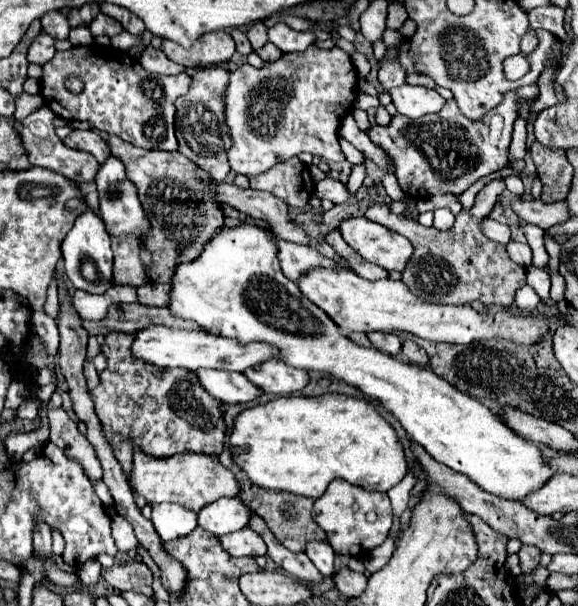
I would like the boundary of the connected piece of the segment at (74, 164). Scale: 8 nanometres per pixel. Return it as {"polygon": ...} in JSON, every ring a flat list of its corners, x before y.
{"polygon":[[43,105,35,113,31,113,25,121,17,121,15,123,15,127,21,133,23,145,27,145,27,153,29,153,31,165,51,169,55,173,61,173,61,175,73,179,73,181,95,181,95,175,97,175,97,171,99,171,101,165,97,163,97,159,93,155,89,155,85,151,73,151,67,145,63,145,63,141,55,135,53,117,55,117,55,113,49,111,47,105]]}

